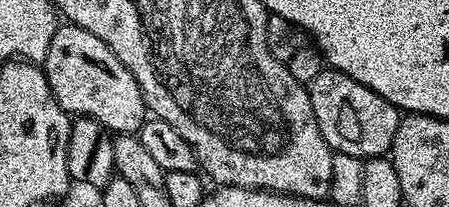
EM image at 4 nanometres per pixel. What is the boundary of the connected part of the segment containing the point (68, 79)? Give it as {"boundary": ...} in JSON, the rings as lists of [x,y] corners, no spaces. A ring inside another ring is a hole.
{"boundary":[[[69,22],[59,23],[52,42],[48,42],[44,71],[56,102],[60,102],[71,117],[92,118],[111,134],[141,133],[148,119],[148,109],[140,86],[124,62],[120,62],[96,34],[88,34],[88,30]]]}

